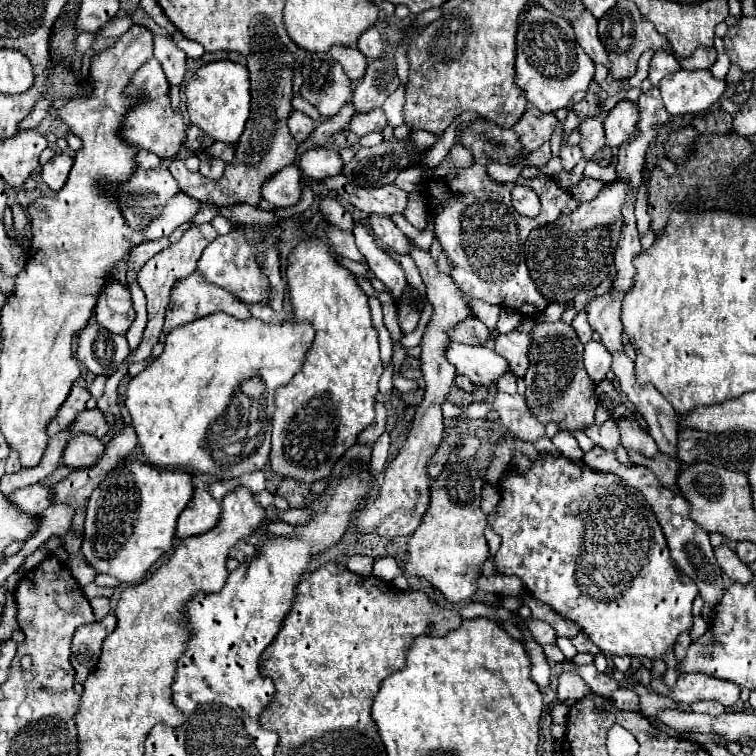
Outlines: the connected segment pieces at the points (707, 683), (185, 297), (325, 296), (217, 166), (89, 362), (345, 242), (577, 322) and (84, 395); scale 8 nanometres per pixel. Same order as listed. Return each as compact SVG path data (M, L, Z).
M685 673L677 677L675 687L663 685L663 677L651 681L653 691L659 695L665 695L679 703L693 703L703 699L713 699L723 703L725 707L733 707L739 699L741 687L735 683L729 683L725 679L715 679L707 673Z
M191 273L189 277L181 279L171 291L167 309L167 331L217 311L233 315L241 321L251 319L251 311L245 303L217 285L207 285L195 273Z
M317 237L301 241L287 257L287 287L289 301L293 307L295 323L309 323L315 329L315 339L305 355L303 369L291 379L285 389L277 389L275 413L273 413L273 443L271 443L271 469L277 475L293 477L305 483L313 483L331 473L335 461L355 443L357 435L369 427L375 419L375 395L377 381L383 373L379 359L379 341L377 331L373 329L369 297L359 287L357 277L339 265L331 255L327 243Z
M211 159L211 161L203 161L201 163L201 173L209 179L219 179L223 175L223 169L225 169L225 163L219 161L219 159Z
M89 323L79 333L77 359L95 375L111 375L131 353L125 337L117 337L97 323Z
M327 227L327 237L331 241L331 247L335 249L337 255L347 257L351 261L365 261L365 257L359 253L359 249L355 247L355 239L349 231L341 231L337 227Z
M581 309L581 311L577 313L577 317L573 319L571 325L573 325L577 337L579 337L583 343L587 343L587 341L593 337L593 329L591 329L591 325L589 325L589 321L587 321L587 311L585 311L585 309Z
M75 383L73 385L73 389L71 389L71 393L69 393L69 397L65 399L65 403L61 405L61 409L57 411L57 415L49 421L49 429L47 429L47 435L49 437L53 437L53 435L57 435L57 433L61 433L67 425L71 425L73 421L75 421L75 417L81 413L81 411L85 411L85 403L87 403L87 399L91 397L91 393L85 389L85 387L81 387L79 383Z

